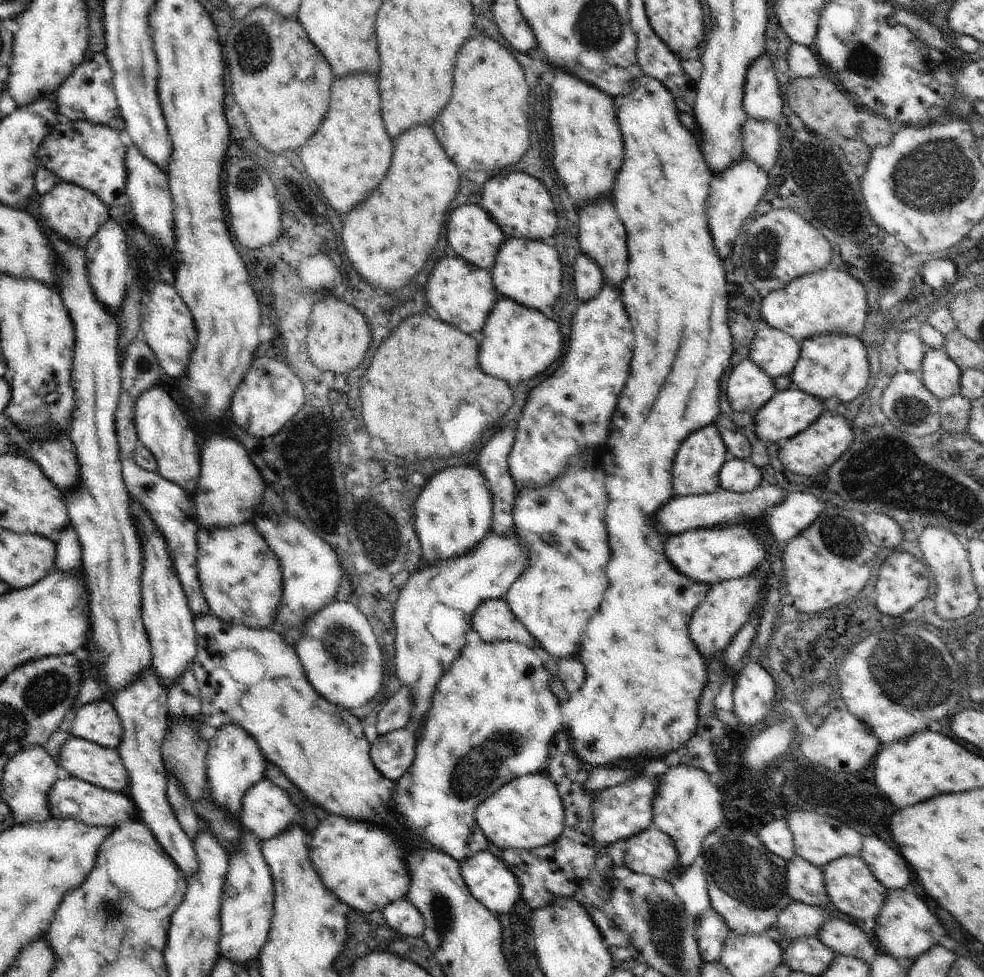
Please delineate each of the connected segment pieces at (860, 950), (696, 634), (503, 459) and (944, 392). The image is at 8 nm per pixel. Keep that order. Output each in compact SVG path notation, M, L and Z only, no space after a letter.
M832 916L826 920L816 932L816 938L835 955L846 955L866 961L880 953L880 949L868 940L868 936L856 924L838 917Z
M748 575L712 585L706 598L694 610L688 624L690 638L705 661L722 654L736 636L736 632L750 620L750 612L760 602L760 588L762 588L762 580L758 576Z
M503 426L484 446L480 446L480 460L477 465L492 490L492 530L496 534L510 534L514 528L512 510L517 490L508 472L508 454L512 450L516 431L514 426Z
M940 348L926 352L918 373L924 386L939 400L959 393L961 374L960 367Z

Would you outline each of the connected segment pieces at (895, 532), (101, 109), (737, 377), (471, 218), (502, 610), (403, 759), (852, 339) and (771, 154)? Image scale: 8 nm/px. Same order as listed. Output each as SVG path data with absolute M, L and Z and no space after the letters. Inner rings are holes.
M868 512L865 516L866 532L870 542L878 548L896 548L902 542L900 526L886 514Z
M88 50L78 68L56 90L54 100L58 105L58 114L62 114L70 122L83 120L92 122L94 126L106 126L112 118L119 116L120 110L113 85L113 72L106 54Z
M742 359L730 372L724 404L731 412L755 414L777 393L770 378L750 359Z
M462 204L452 210L450 220L446 224L446 234L451 253L464 258L471 265L488 271L494 266L496 254L507 239L486 209L476 204Z
M492 599L482 602L471 618L473 630L478 632L483 642L508 640L524 646L538 647L538 641L514 616L505 599Z
M401 728L385 735L378 735L376 742L372 744L370 756L374 766L382 772L382 776L394 782L412 766L414 746L414 734L409 728Z
M824 333L803 340L798 362L790 374L792 386L822 400L838 398L840 403L852 402L868 384L872 370L868 358L867 346L857 336Z
M748 117L748 122L742 126L742 146L745 157L754 160L760 170L772 170L780 152L778 124Z

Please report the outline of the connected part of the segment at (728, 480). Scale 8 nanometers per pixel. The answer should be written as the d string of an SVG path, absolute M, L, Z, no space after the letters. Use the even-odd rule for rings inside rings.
M729 457L719 472L719 490L722 491L748 493L763 483L762 474L751 459L738 460Z

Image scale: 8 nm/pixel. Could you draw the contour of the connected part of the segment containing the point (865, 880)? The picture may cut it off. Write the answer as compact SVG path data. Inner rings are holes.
M846 855L836 860L832 860L823 867L824 884L828 893L829 902L846 916L851 916L854 920L866 920L866 918L876 918L884 901L887 890L874 878L870 872L870 867L859 855Z

